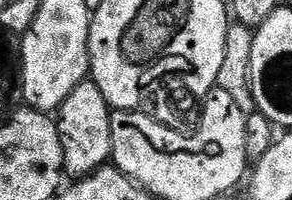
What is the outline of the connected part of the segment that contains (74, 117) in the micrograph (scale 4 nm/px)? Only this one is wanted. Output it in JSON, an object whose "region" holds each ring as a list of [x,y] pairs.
{"region":[[[92,79],[81,81],[57,110],[55,120],[63,149],[65,173],[71,175],[70,178],[85,177],[112,158],[113,140],[109,134],[110,112],[107,99],[103,99],[103,91],[99,91],[99,87]]]}

